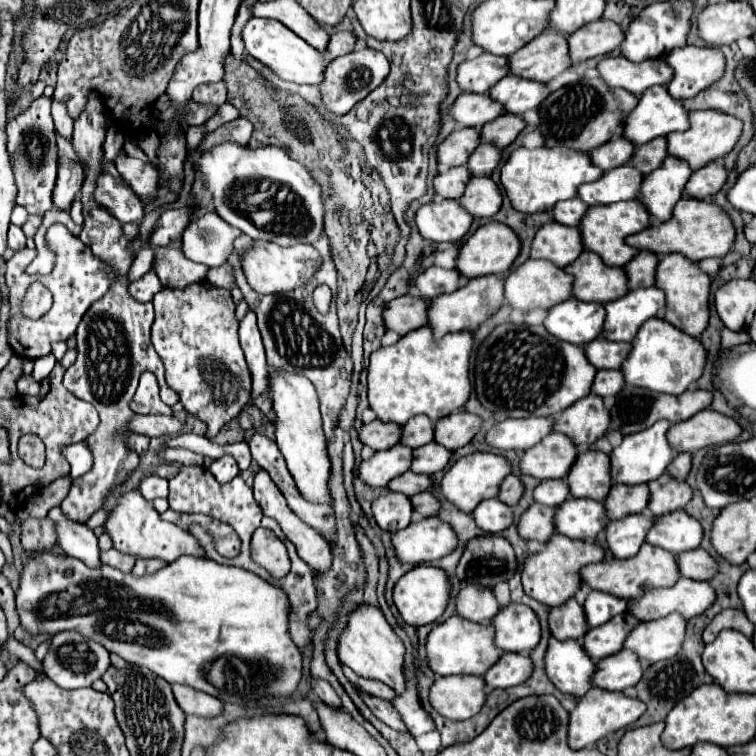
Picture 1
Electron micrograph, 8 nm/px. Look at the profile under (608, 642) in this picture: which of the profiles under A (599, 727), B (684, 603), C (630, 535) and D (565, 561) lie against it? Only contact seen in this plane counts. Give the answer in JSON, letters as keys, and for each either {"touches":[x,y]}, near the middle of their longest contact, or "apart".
{"A":"apart","B":{"touches":[633,615]},"C":"apart","D":"apart"}

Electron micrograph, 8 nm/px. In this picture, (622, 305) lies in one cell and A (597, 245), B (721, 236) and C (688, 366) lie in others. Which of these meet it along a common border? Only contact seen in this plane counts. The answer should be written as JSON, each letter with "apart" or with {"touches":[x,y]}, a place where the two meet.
{"A":"apart","B":"apart","C":{"touches":[641,325]}}

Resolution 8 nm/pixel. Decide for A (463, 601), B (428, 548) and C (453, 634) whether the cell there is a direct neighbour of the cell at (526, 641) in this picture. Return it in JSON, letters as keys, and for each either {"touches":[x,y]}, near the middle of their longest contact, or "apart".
{"A":{"touches":[496,614]},"B":"apart","C":{"touches":[494,640]}}

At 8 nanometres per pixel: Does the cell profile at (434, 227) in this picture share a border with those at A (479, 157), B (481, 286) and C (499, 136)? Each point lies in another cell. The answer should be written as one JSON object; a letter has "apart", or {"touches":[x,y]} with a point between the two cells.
{"A":"apart","B":"apart","C":"apart"}

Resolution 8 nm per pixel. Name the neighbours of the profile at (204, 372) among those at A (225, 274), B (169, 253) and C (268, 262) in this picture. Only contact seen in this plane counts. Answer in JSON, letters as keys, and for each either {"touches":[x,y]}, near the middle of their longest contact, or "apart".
{"A":{"touches":[222,287]},"B":{"touches":[182,288]},"C":"apart"}

